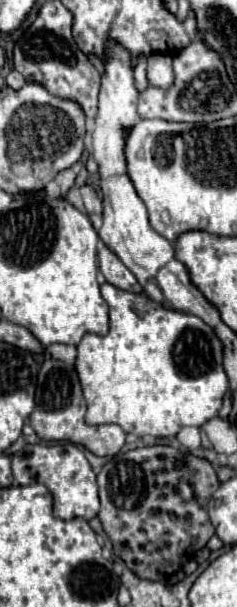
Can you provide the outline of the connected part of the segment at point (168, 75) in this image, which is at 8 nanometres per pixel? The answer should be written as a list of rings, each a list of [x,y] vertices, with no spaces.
[[[150,54],[148,82],[156,88],[166,88],[166,86],[174,84],[174,70],[172,70],[172,56],[170,54]]]

